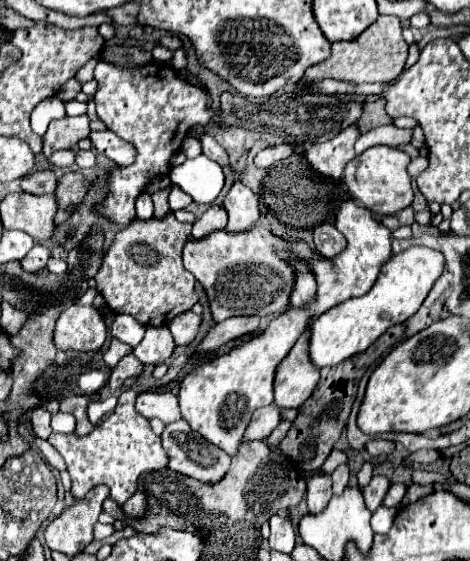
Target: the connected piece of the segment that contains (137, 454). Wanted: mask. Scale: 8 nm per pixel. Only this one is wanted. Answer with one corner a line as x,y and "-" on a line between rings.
125,389
119,395
117,407
107,415
89,435
77,433
51,433
47,439
65,459
67,471
71,478
71,493
75,499
83,499
95,485
107,485
111,489
111,499
125,503
137,491
137,479
145,471
159,471
167,467
167,451
161,445
161,439
151,431
149,421
135,409
137,393

